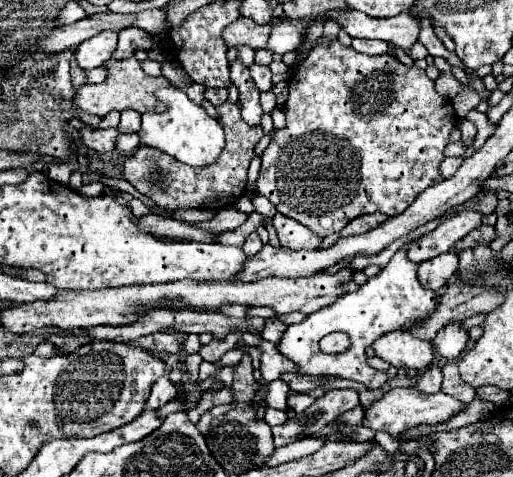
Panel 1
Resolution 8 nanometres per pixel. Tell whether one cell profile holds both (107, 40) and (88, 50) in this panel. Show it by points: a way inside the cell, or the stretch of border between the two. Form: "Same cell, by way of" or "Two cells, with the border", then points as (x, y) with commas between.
Same cell, by way of (98, 46)

